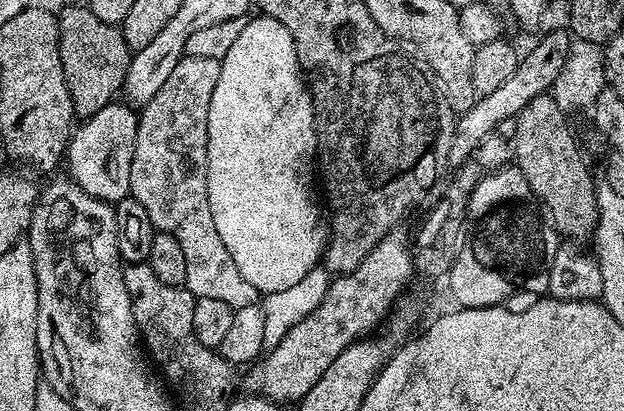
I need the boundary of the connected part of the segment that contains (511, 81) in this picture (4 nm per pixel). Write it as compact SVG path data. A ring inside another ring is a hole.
M567 30L552 31L544 35L520 60L520 64L510 73L510 77L494 93L486 93L477 98L476 104L470 110L463 112L455 120L452 133L452 144L448 154L448 163L459 165L467 159L475 156L481 141L497 130L496 127L503 119L511 120L527 103L534 101L534 97L545 94L551 88L558 73L562 70L563 62L566 61L567 51L573 40L573 36Z

